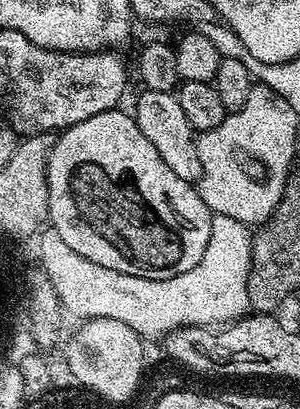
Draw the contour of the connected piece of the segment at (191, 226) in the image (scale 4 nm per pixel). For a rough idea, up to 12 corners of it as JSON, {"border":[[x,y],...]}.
{"border":[[94,114],[48,156],[75,253],[168,279],[210,240],[206,202],[135,115]]}

